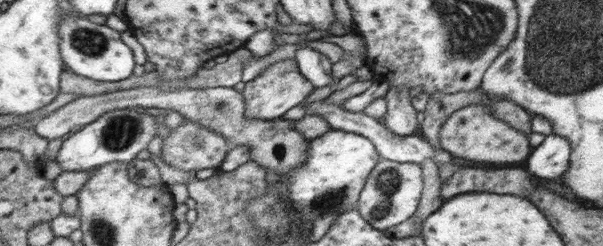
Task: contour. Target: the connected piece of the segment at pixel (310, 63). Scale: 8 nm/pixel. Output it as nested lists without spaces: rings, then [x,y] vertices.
[[[299,47],[295,50],[293,59],[299,67],[300,75],[314,87],[322,87],[332,80],[331,64],[320,52],[308,47]]]

